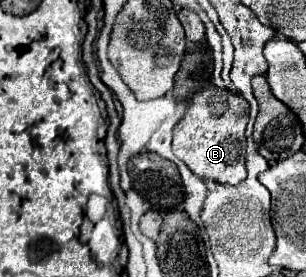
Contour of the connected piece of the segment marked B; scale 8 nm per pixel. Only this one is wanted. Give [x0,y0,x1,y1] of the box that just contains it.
[172,86,250,186]

